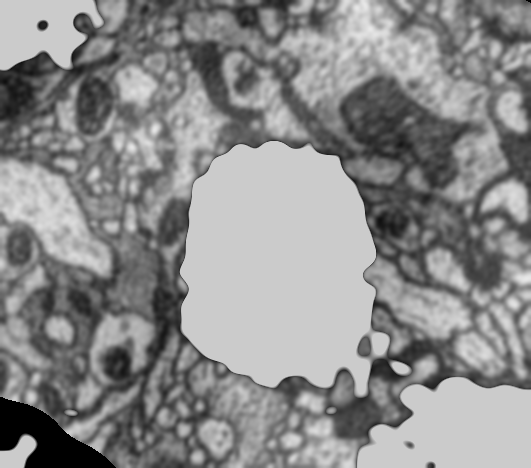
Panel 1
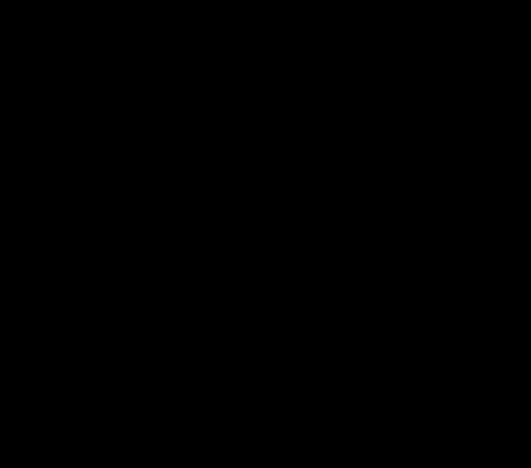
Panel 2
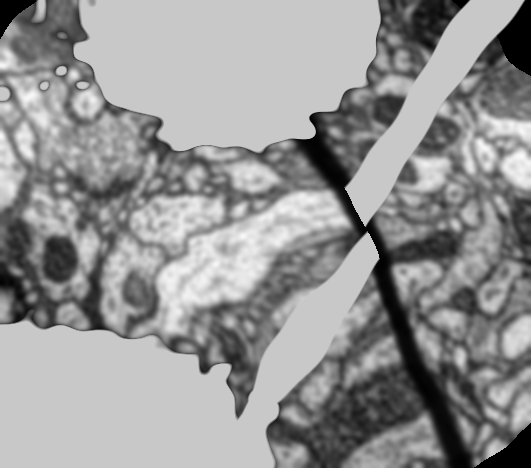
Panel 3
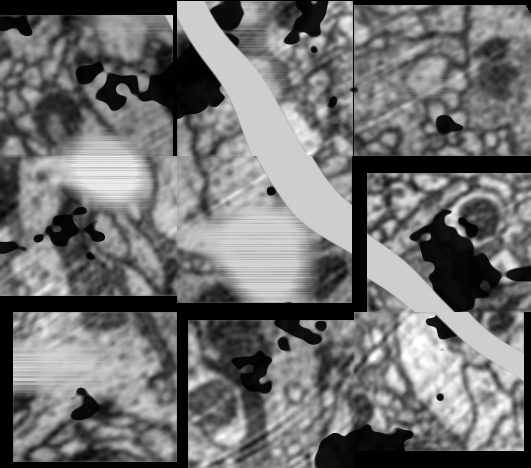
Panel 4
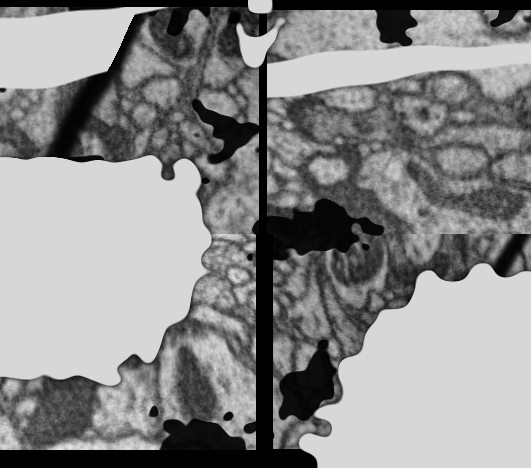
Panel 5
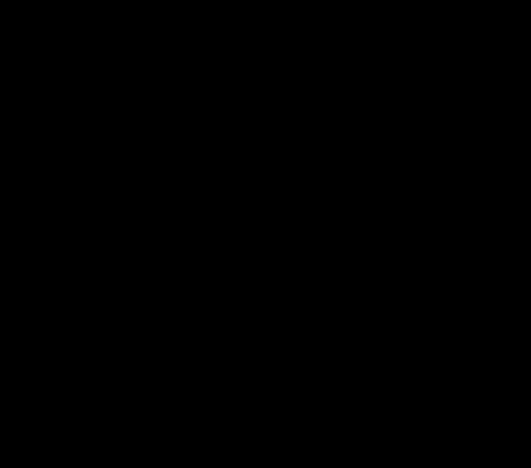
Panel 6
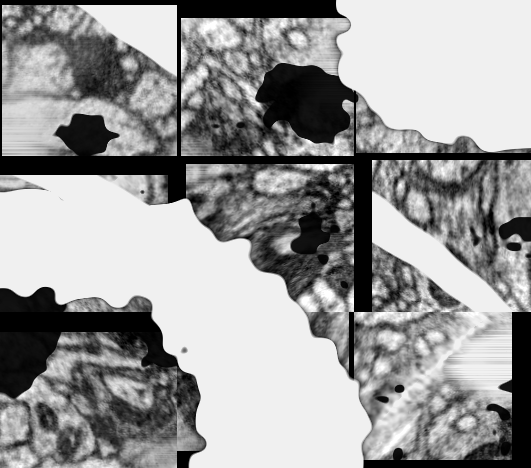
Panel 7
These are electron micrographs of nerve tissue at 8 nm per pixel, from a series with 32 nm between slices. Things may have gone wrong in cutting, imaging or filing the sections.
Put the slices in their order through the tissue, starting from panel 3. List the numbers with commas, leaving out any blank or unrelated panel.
3, 1, 4, 7, 5

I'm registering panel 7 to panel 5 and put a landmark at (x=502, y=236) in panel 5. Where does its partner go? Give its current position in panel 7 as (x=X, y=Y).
(x=41, y=381)

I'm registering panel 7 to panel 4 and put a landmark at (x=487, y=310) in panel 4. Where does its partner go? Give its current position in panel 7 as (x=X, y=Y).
(x=107, y=424)

